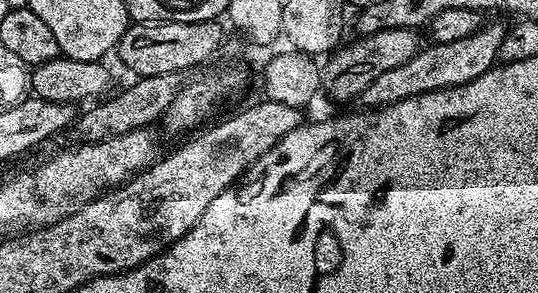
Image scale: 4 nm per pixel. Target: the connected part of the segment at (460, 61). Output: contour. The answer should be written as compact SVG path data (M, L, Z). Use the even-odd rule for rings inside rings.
M495 21L484 24L479 32L469 35L469 39L457 39L453 43L441 43L440 45L431 43L420 48L409 63L401 63L401 67L393 67L393 71L385 71L385 75L380 75L378 79L373 79L369 87L358 97L358 104L363 107L382 107L392 105L401 99L409 99L413 95L422 93L432 93L438 89L452 89L458 85L469 83L485 71L489 71L496 64L499 48L503 42L505 25Z

